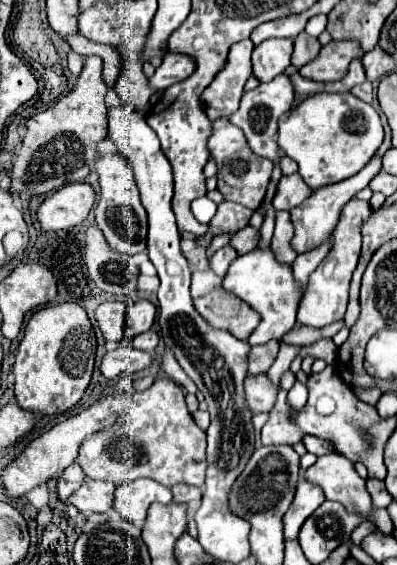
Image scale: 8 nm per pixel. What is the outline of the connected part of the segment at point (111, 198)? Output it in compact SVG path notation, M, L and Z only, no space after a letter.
M106 155L96 161L98 177L100 177L100 201L94 211L96 223L100 231L104 233L106 241L110 243L110 249L124 253L124 255L136 255L146 249L146 211L140 203L140 193L138 185L134 179L134 173L130 171L130 163L122 159L122 155Z

